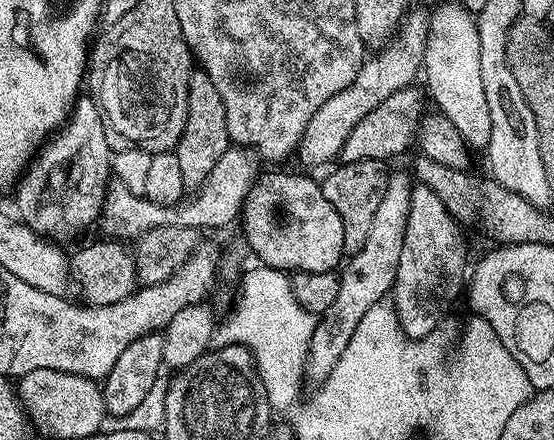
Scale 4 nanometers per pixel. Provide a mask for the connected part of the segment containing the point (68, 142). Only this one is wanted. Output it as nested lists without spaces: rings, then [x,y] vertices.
[[[79,96],[67,122],[39,152],[40,158],[24,171],[16,191],[17,216],[21,223],[50,241],[62,243],[99,220],[111,180],[110,135],[103,112],[92,96]]]

